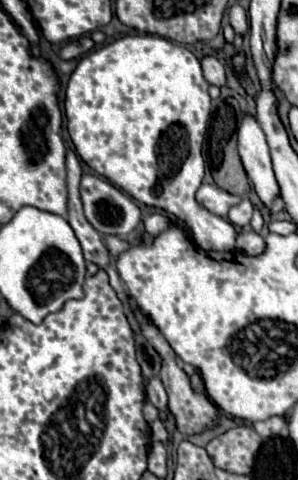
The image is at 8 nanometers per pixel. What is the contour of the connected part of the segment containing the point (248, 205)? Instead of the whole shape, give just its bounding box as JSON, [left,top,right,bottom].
[228,200,252,226]

